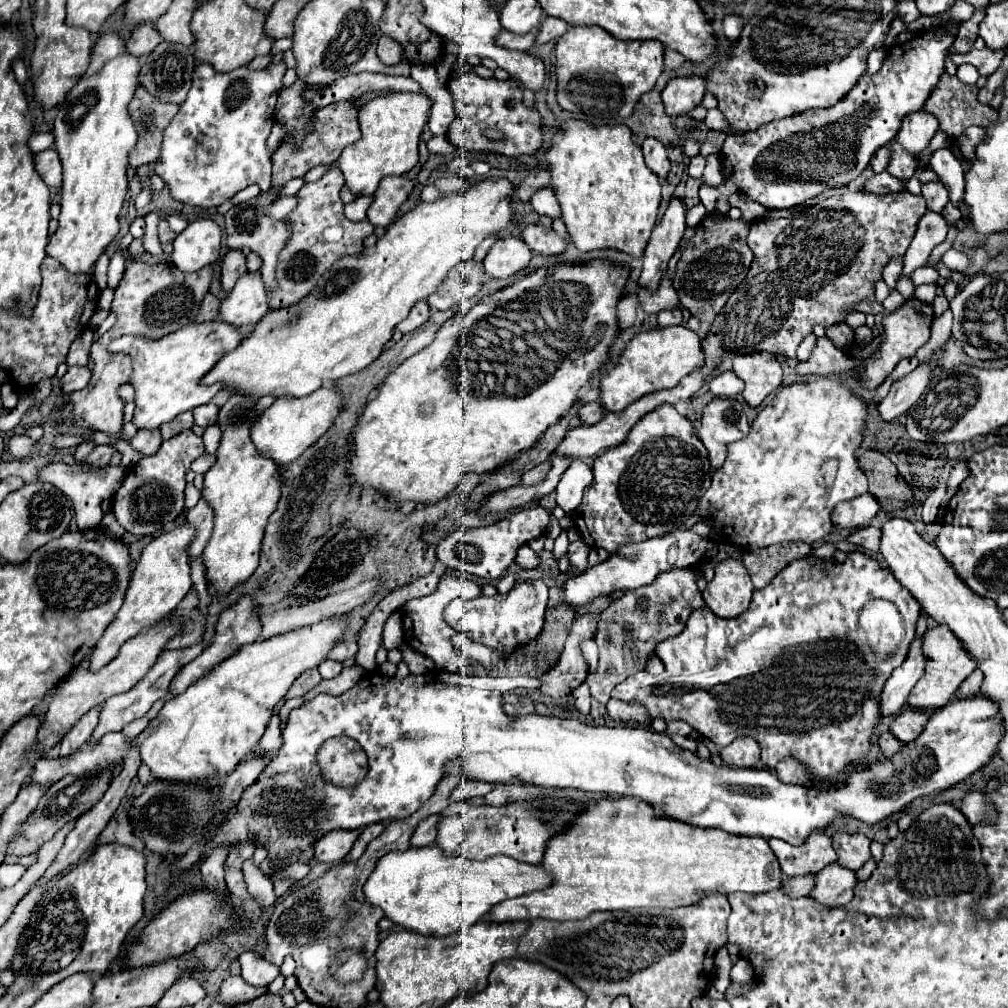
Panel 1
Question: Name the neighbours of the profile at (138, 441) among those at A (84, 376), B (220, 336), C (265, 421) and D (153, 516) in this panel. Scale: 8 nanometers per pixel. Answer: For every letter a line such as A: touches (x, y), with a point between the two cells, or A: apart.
A: apart
B: touches (148, 428)
C: apart
D: touches (156, 452)

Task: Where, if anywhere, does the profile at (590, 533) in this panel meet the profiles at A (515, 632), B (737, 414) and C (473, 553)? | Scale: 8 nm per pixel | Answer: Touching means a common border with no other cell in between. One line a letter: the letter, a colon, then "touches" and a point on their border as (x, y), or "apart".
A: apart
B: touches (705, 448)
C: apart

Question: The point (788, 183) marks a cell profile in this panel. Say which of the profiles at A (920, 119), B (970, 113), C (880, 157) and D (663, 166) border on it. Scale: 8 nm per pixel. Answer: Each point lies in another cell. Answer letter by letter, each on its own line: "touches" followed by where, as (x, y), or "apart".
A: touches (904, 117)
B: touches (933, 89)
C: touches (874, 153)
D: apart

